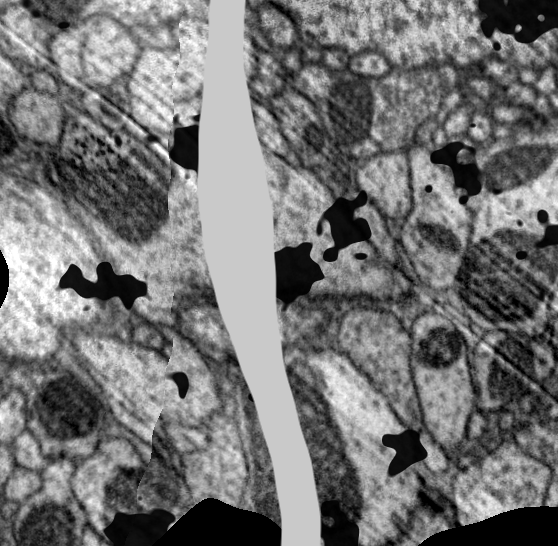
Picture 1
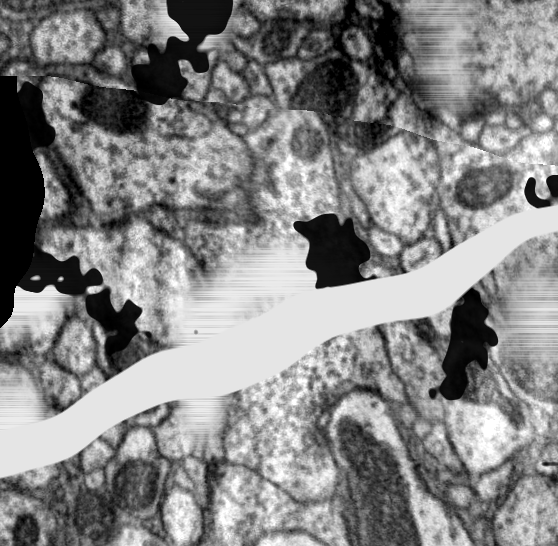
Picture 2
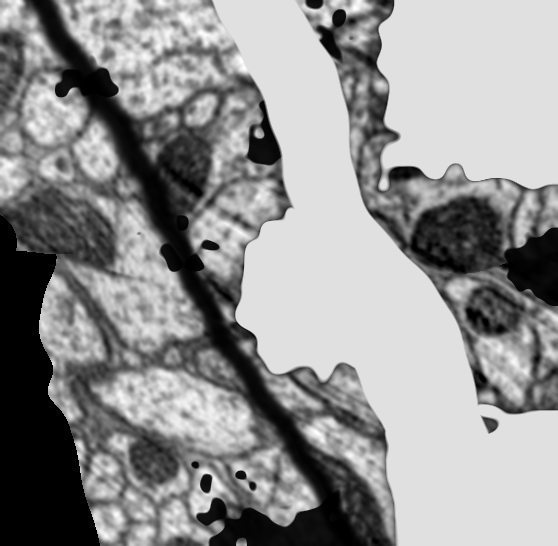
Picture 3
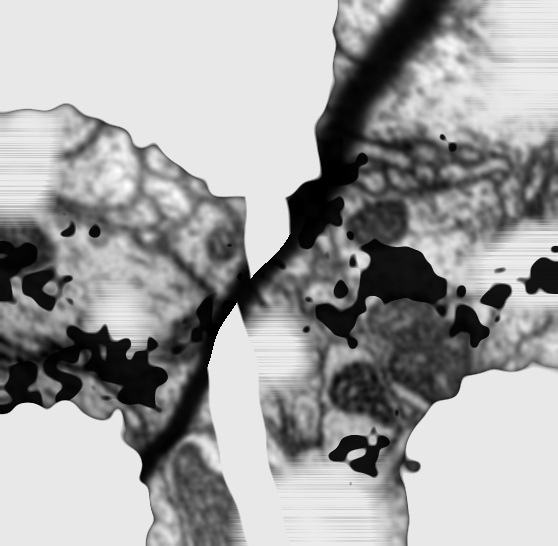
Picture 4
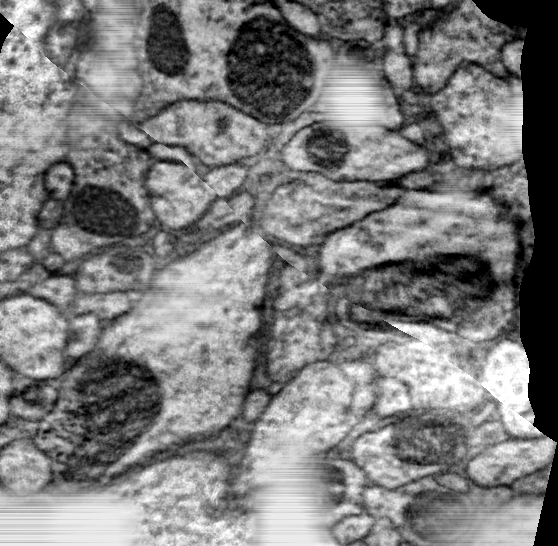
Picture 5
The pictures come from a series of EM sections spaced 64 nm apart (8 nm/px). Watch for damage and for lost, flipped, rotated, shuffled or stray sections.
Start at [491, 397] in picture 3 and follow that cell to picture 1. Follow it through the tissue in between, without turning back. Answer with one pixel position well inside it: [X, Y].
[436, 460]

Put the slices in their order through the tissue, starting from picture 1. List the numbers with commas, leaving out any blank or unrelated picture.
1, 5, 3, 4, 2

